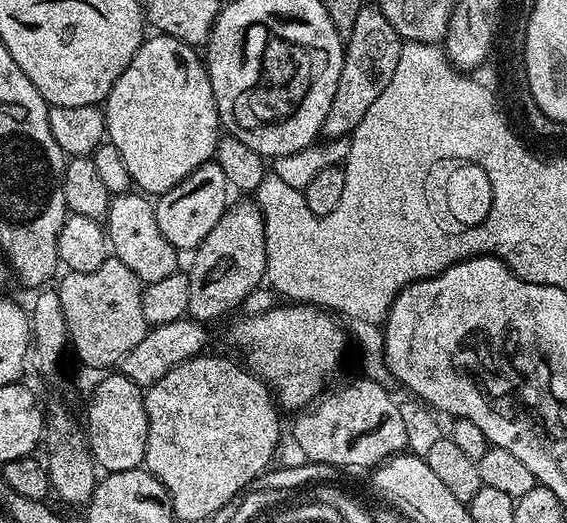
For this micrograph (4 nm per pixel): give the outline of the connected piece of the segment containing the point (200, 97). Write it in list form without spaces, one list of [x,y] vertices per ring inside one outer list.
[[[163,35],[149,36],[138,47],[134,59],[130,59],[126,71],[118,75],[103,102],[107,140],[118,147],[118,155],[122,155],[126,171],[130,171],[133,186],[145,194],[159,195],[170,191],[170,187],[182,183],[190,171],[215,158],[222,126],[205,62],[201,54],[199,57],[196,53],[199,52],[185,41]]]

